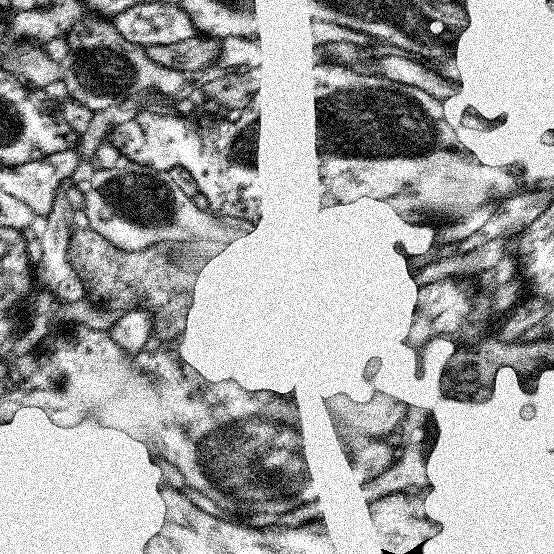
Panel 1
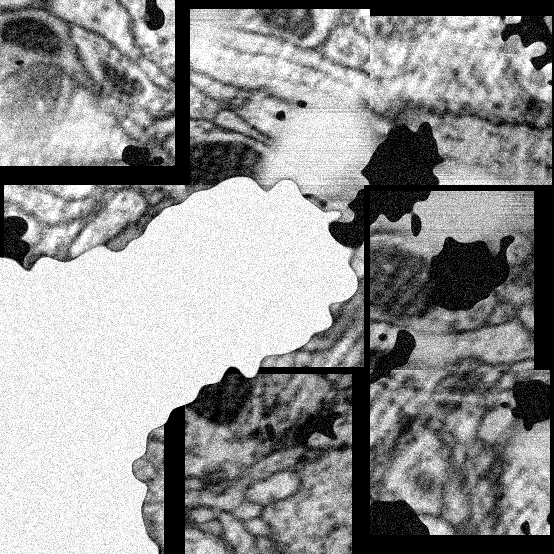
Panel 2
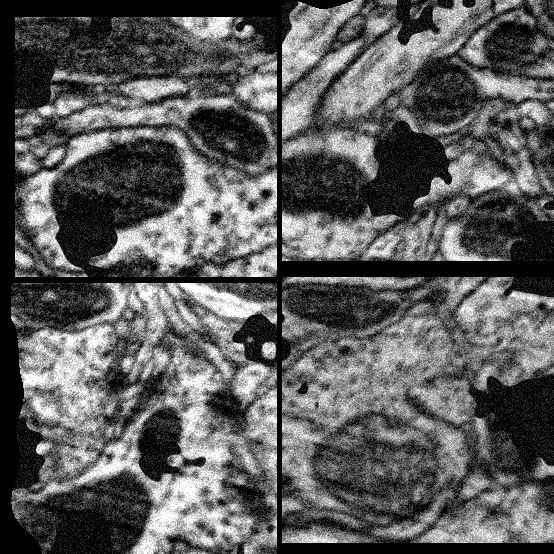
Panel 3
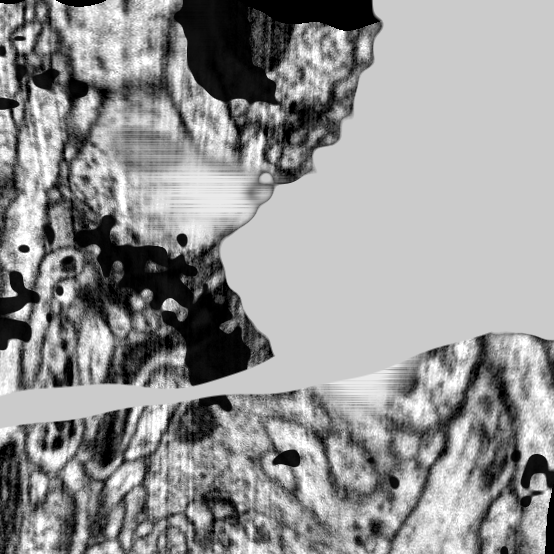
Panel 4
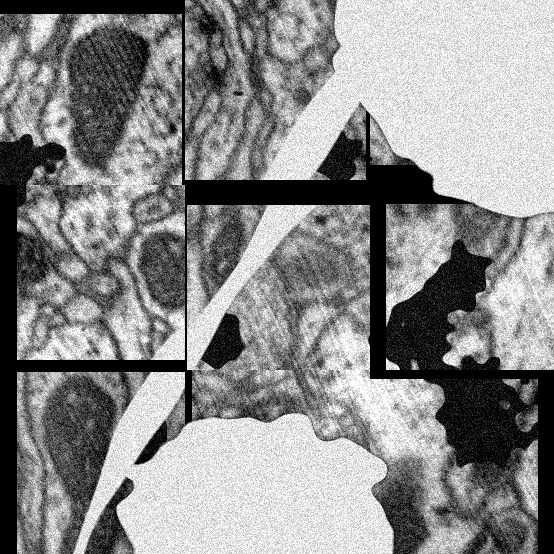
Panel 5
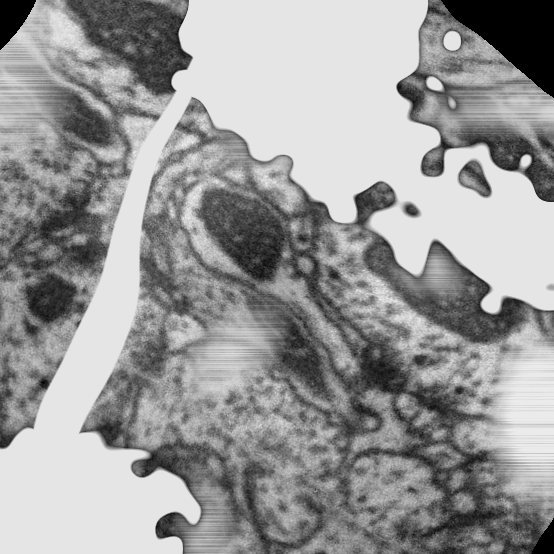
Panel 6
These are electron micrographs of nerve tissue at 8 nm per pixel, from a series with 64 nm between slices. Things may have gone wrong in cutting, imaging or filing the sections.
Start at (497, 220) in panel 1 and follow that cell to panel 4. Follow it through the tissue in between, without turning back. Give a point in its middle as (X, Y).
(252, 144)

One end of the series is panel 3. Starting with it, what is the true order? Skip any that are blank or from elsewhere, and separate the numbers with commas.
3, 6, 1, 5, 2, 4

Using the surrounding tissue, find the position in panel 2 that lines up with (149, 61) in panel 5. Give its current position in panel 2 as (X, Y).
(210, 421)

